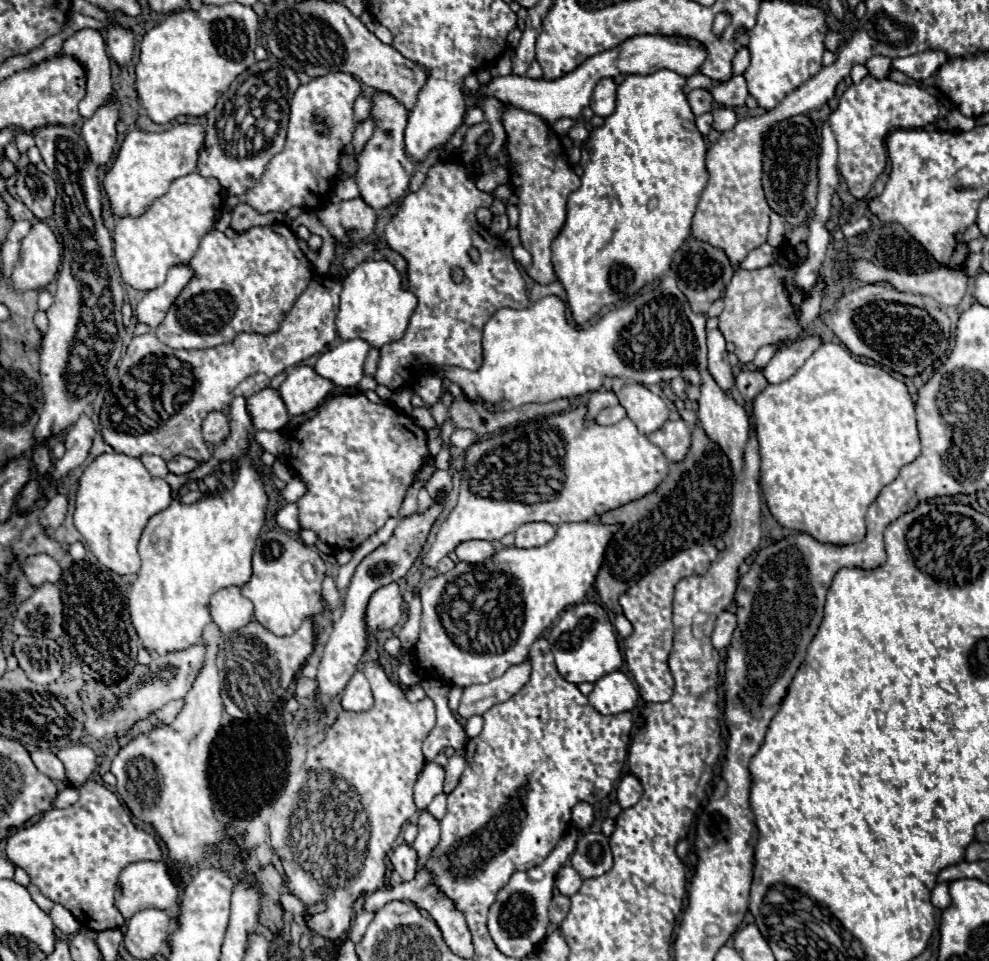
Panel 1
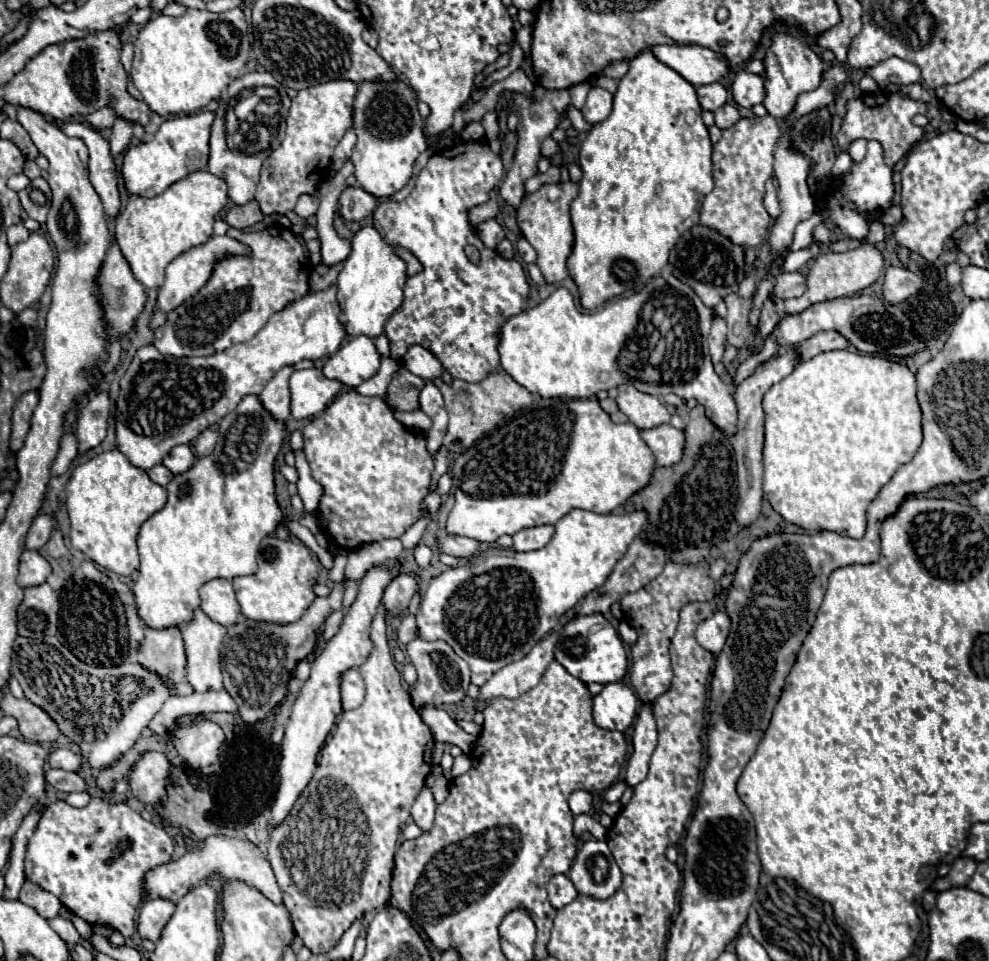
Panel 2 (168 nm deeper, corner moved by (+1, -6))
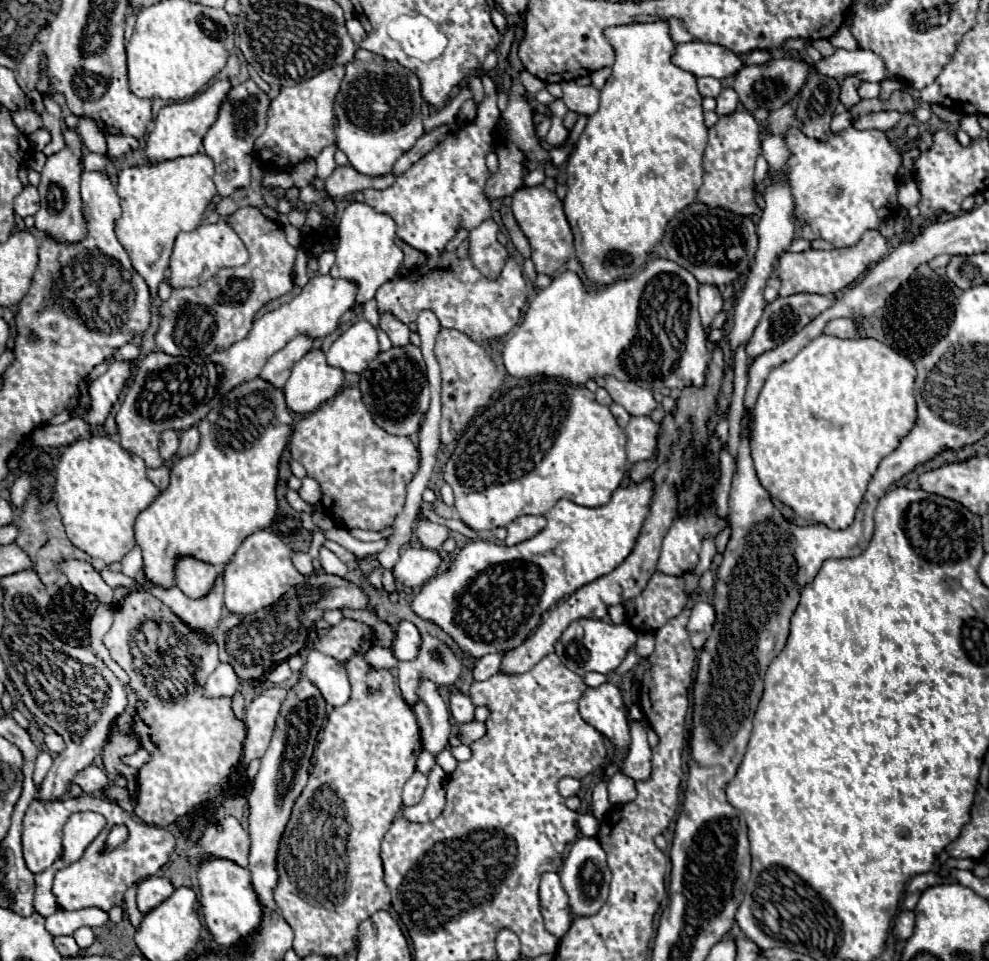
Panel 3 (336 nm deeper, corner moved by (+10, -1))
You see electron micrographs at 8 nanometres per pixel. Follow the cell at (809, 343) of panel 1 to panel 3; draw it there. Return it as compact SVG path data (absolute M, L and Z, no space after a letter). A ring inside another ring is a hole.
M832 319L824 327L824 335L834 335L840 339L852 339L858 335L858 327L852 319Z

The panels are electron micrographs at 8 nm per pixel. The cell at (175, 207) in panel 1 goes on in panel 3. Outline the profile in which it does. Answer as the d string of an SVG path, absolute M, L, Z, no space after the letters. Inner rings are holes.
M204 153L162 161L162 165L144 163L120 171L116 191L122 215L116 221L114 231L120 245L130 255L132 267L152 291L156 291L164 279L176 235L182 231L194 231L202 225L202 215L216 195L212 175L214 163Z

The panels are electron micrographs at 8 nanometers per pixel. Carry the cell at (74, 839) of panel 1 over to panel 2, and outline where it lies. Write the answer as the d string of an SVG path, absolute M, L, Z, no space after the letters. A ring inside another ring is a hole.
M91 798L85 808L73 808L59 800L45 810L29 840L25 876L55 894L63 906L89 924L105 924L131 938L137 908L145 892L145 872L169 862L171 854L173 840L169 834L161 826L143 820L125 804L115 804L109 798ZM123 838L133 838L133 848L117 862L107 864L113 848Z

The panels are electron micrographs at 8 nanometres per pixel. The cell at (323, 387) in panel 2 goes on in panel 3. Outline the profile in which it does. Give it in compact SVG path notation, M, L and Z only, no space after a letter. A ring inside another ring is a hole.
M310 351L294 363L292 375L284 385L290 411L306 415L334 397L342 389L344 373L326 363L322 351Z

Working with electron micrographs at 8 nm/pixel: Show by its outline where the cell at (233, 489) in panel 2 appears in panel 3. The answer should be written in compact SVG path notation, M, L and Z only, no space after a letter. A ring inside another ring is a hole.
M254 379L254 381L246 381L242 385L238 385L238 389L232 389L220 403L218 409L212 409L198 425L198 431L200 431L200 447L196 453L188 455L188 457L182 457L180 461L174 463L172 471L170 471L170 485L152 501L152 505L148 509L144 509L138 517L136 517L136 525L134 525L134 537L136 537L136 545L140 547L142 551L142 557L144 557L144 567L142 567L142 573L144 573L144 579L152 585L158 585L158 587L164 587L164 589L170 589L176 585L176 575L174 575L174 567L176 567L176 561L182 559L182 557L196 557L198 561L204 561L204 563L210 563L210 565L216 565L216 567L222 567L222 565L228 565L232 555L236 553L238 545L254 531L258 529L264 529L264 527L270 527L277 516L277 498L274 495L274 489L276 489L276 479L278 479L278 461L280 461L280 455L288 443L288 437L292 433L292 415L288 413L288 407L284 403L284 393L274 389L272 385L266 385L266 381L262 379Z

